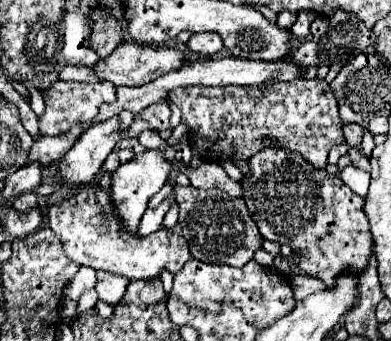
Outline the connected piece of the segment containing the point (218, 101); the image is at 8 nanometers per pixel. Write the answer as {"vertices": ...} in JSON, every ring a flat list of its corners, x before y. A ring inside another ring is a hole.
{"vertices":[[294,80,294,82,274,82,272,86,184,86,170,92,170,102,182,110,182,122,192,130,192,150,206,162,214,162,220,156,230,156,238,152,238,166,242,174,248,174,246,160,262,150,262,136,276,138,278,146,302,154,314,168,324,168,332,146,344,142,342,122,338,118,338,102,330,86,320,80]]}

